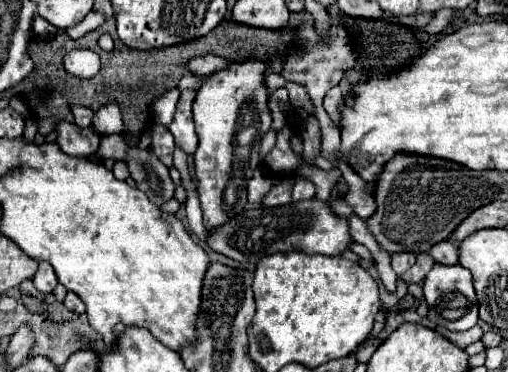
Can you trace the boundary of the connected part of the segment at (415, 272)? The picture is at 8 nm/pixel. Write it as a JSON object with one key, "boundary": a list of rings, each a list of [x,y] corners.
{"boundary":[[[419,253],[417,263],[401,279],[407,281],[407,283],[419,283],[419,281],[425,279],[425,275],[431,271],[433,265],[435,265],[435,261],[433,261],[433,257],[429,253]]]}

